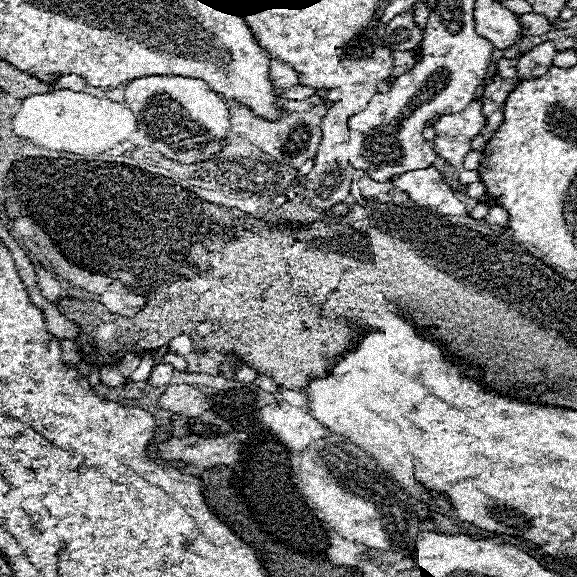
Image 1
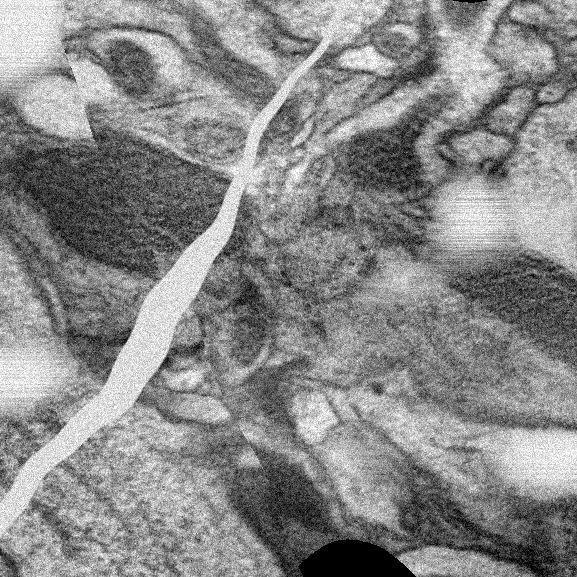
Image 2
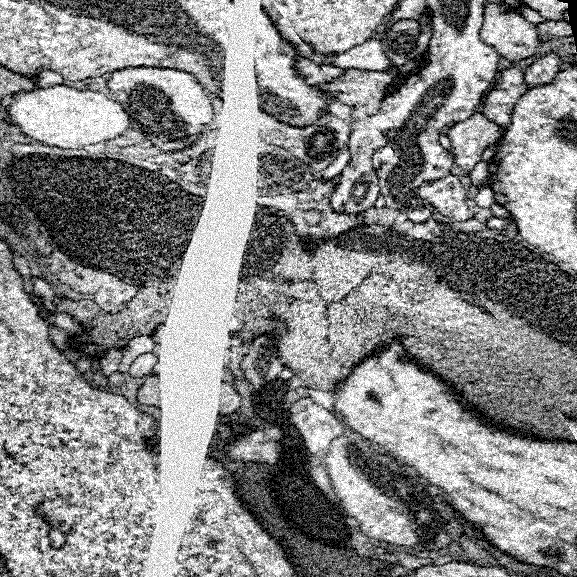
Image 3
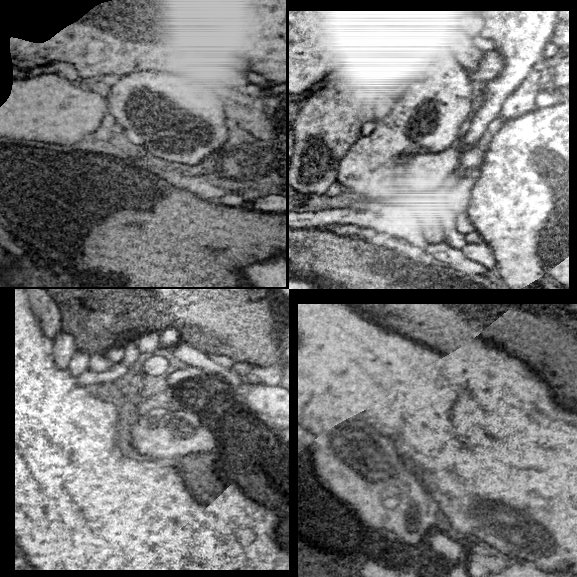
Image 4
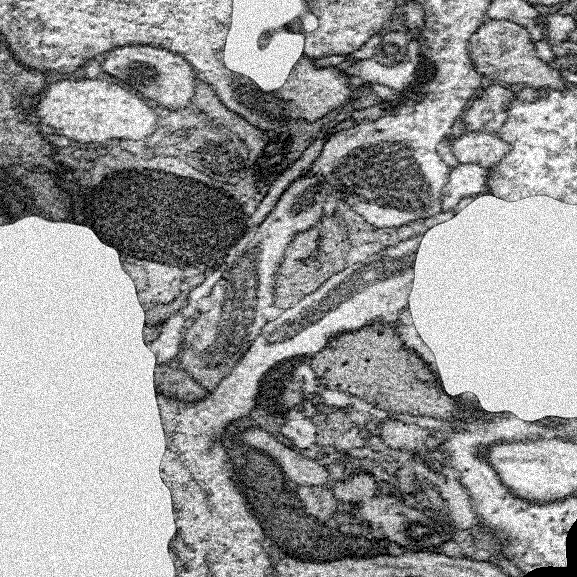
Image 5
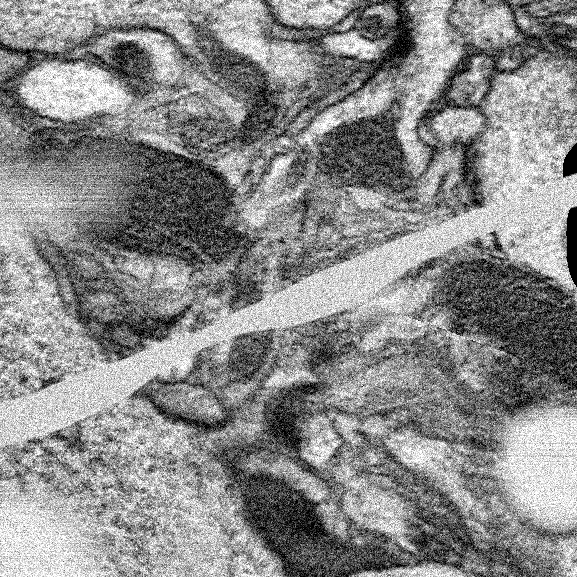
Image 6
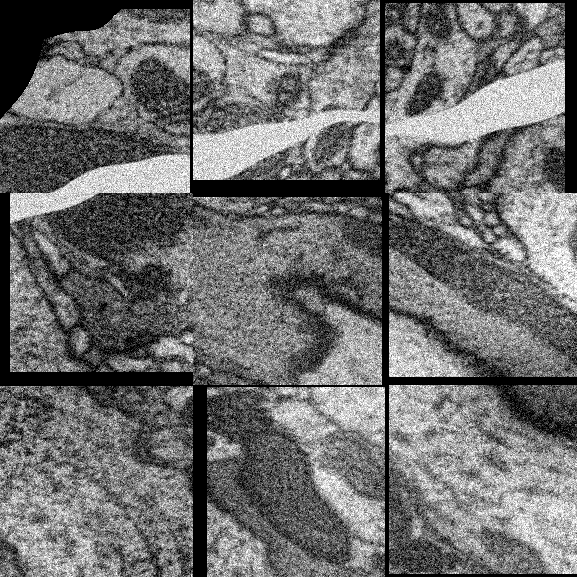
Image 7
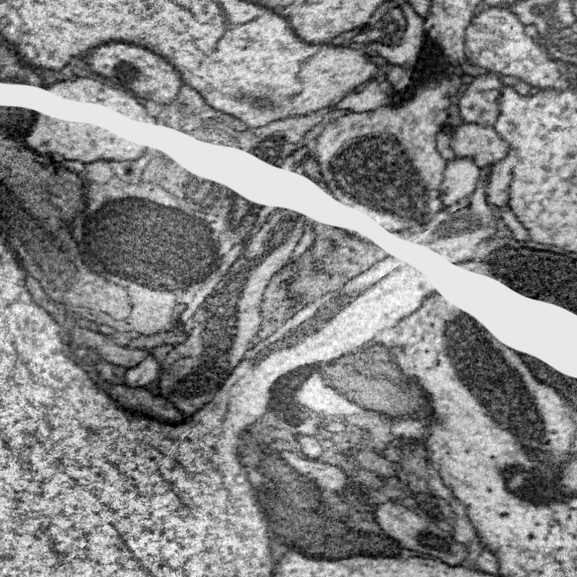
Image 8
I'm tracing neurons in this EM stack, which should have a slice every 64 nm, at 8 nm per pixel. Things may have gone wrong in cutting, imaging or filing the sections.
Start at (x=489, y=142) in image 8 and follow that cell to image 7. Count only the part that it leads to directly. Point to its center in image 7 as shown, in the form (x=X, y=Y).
(x=442, y=167)

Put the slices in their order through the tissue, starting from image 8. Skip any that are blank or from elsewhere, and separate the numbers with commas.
8, 5, 6, 2, 3, 1, 7, 4

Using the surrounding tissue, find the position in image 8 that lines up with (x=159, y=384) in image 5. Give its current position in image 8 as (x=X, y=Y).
(x=142, y=409)

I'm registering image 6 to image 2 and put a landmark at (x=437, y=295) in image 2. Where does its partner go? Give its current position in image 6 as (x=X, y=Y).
(x=427, y=316)

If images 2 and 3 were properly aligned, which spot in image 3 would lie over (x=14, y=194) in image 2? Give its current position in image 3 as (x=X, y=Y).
(x=17, y=202)

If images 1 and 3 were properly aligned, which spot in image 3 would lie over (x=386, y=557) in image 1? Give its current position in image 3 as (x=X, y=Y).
(x=412, y=554)

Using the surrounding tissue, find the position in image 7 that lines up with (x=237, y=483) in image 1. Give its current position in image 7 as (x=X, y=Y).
(x=250, y=477)

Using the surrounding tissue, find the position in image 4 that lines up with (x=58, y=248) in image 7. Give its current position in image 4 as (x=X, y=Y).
(x=28, y=255)

